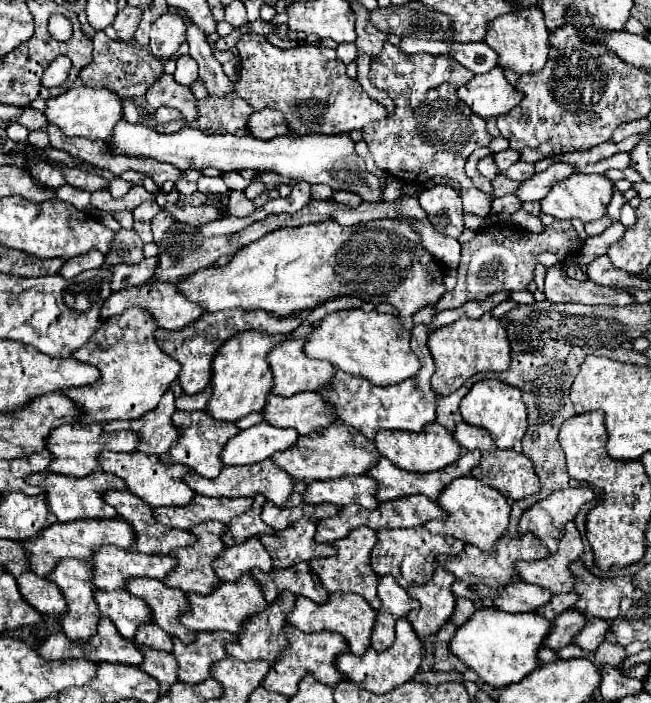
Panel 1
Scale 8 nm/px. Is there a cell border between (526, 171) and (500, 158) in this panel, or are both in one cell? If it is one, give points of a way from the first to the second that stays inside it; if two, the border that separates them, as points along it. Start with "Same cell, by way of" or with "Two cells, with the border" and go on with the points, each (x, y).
Two cells, with the border (504, 173), (509, 167), (511, 167), (511, 165), (513, 165), (513, 163), (516, 163), (518, 160), (520, 160)

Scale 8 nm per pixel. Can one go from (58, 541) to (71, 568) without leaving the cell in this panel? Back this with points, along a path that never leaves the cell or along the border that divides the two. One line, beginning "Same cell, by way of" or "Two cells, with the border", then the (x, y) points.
Two cells, with the border (47, 578), (47, 575), (50, 575), (55, 570), (55, 567), (58, 567), (58, 564), (62, 562), (62, 560), (90, 560)

